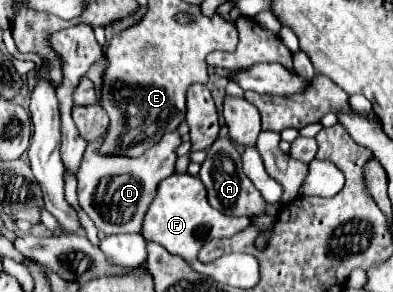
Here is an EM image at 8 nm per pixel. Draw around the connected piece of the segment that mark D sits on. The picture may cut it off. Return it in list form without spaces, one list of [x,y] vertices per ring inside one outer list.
[[[168,132],[162,136],[162,140],[152,146],[146,154],[138,156],[138,158],[124,158],[124,156],[98,156],[96,148],[100,146],[100,140],[88,144],[86,152],[84,152],[84,160],[82,166],[78,170],[78,198],[80,198],[80,206],[84,208],[84,212],[92,218],[92,222],[104,230],[106,234],[132,234],[132,232],[140,232],[142,230],[142,220],[144,214],[150,206],[150,202],[154,200],[158,182],[164,180],[166,176],[174,174],[174,164],[176,164],[176,150],[182,144],[180,134],[178,132]]]

